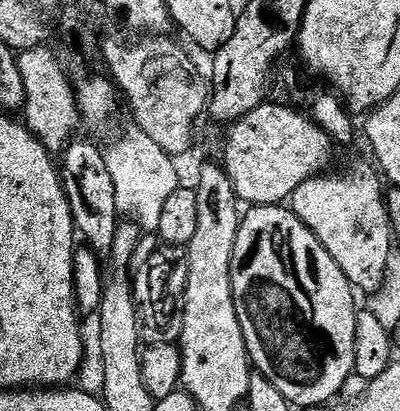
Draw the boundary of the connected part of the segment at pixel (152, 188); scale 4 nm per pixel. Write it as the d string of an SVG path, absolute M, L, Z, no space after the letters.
M131 131L120 137L112 146L104 149L106 167L110 167L110 179L114 179L114 195L118 195L118 211L127 215L141 230L159 230L162 207L174 191L181 188L182 181L176 174L173 158L154 139L139 131Z

